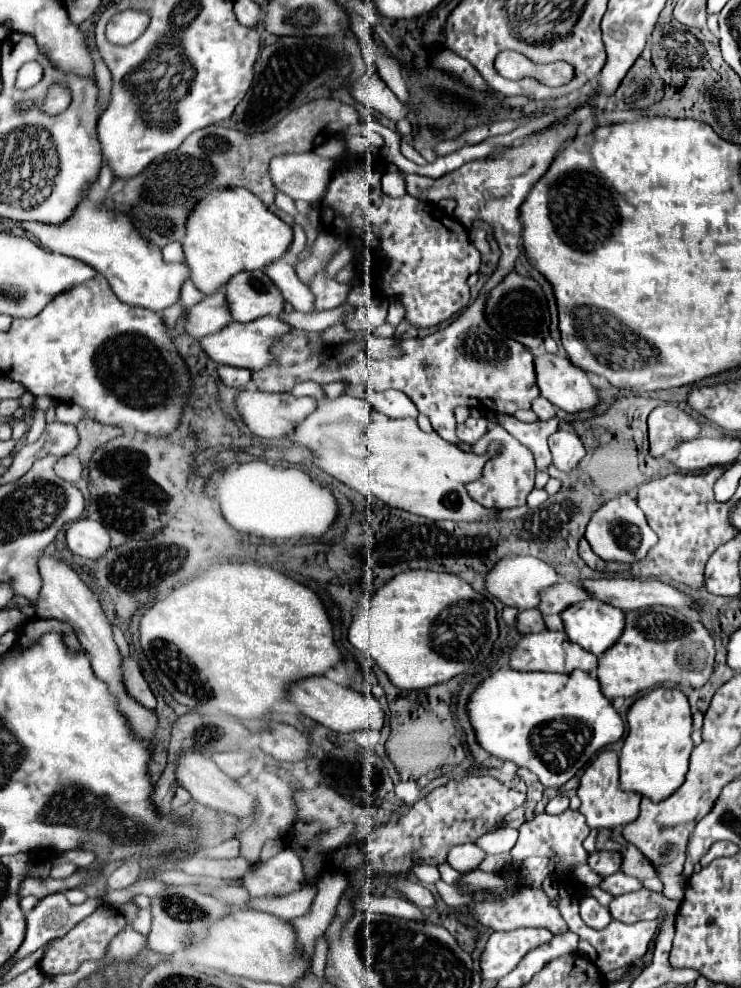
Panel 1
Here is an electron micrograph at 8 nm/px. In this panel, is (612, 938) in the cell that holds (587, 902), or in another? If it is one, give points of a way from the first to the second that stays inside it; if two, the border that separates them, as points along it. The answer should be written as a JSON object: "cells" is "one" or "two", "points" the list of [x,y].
{"cells":"two","points":[[578,898],[580,917],[584,920],[584,923],[586,923],[586,925],[588,925],[588,927],[591,927],[593,930],[604,930],[613,919]]}

